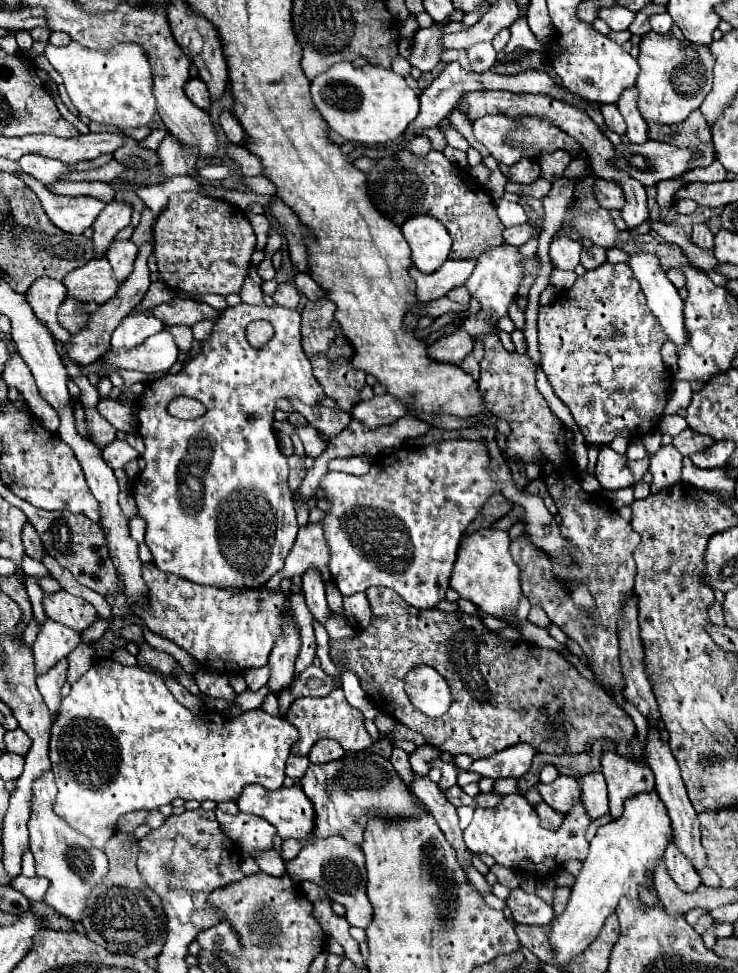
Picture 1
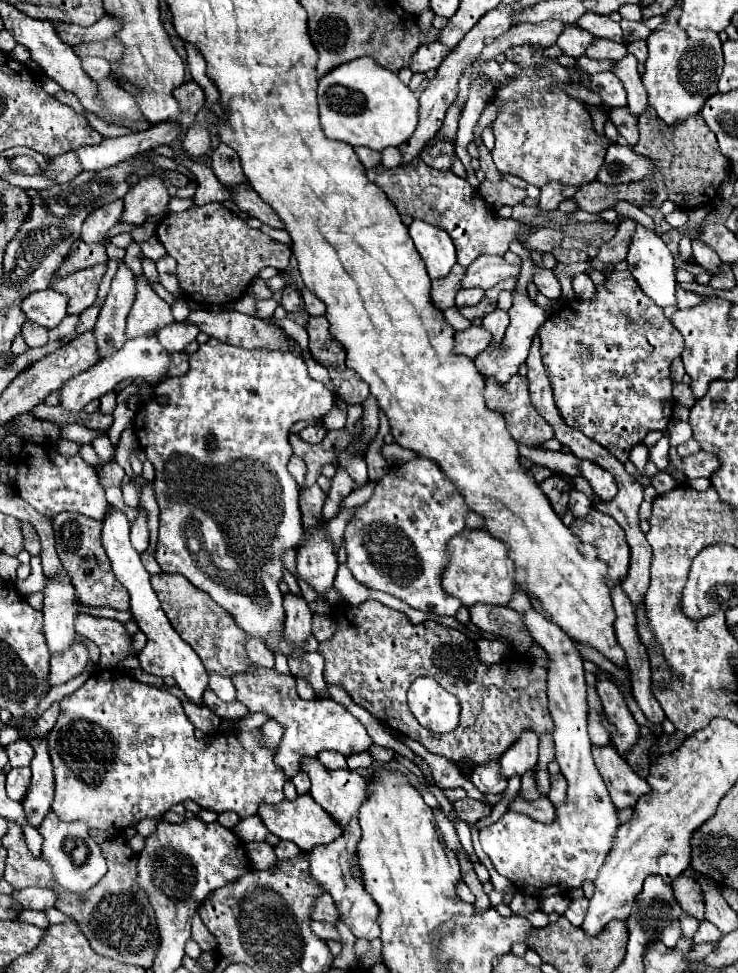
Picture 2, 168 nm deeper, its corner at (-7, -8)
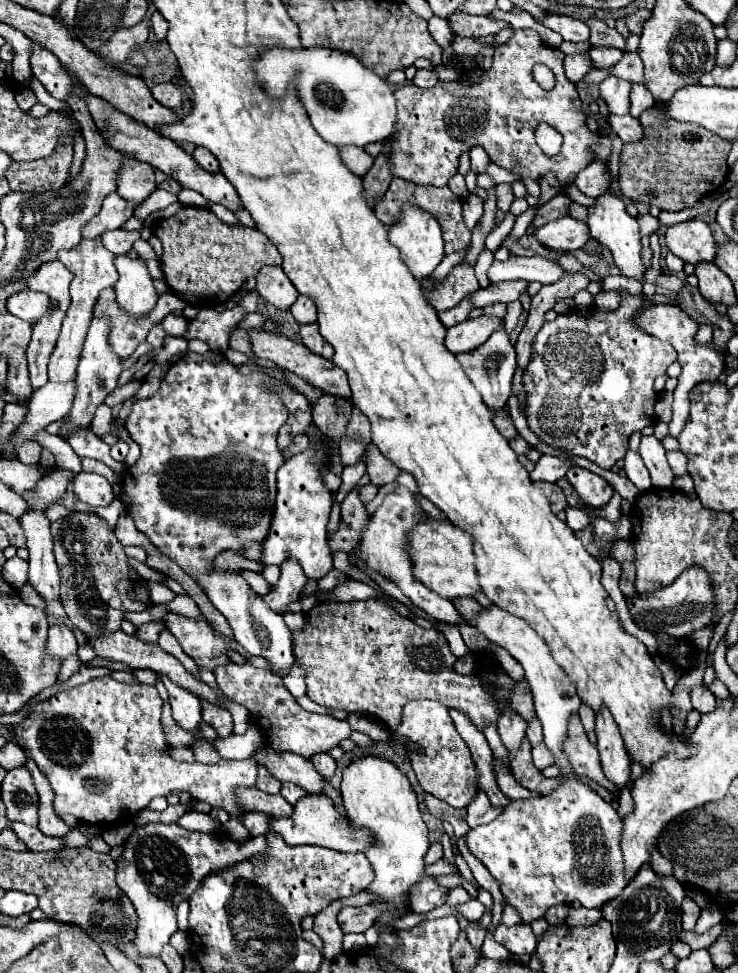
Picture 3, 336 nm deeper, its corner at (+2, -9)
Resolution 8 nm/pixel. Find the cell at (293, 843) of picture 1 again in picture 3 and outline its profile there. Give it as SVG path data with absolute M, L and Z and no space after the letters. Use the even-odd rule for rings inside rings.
M148 822L144 826L136 826L124 842L122 856L116 860L116 884L136 908L138 922L134 930L134 944L138 952L144 956L160 956L170 936L178 930L176 906L184 898L190 898L210 872L248 860L264 848L264 836L234 842L224 832L190 832L178 824Z

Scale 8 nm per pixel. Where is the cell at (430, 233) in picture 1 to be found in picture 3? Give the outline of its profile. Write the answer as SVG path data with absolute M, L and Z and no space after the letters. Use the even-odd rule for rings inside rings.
M404 206L398 222L388 226L388 240L400 250L402 262L408 266L412 276L416 280L424 280L432 274L432 270L442 262L444 258L444 242L440 224L432 214L426 214L426 210L420 210L418 206Z

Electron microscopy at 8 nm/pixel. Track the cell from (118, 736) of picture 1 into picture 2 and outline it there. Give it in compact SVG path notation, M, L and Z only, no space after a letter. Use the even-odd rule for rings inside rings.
M95 671L83 687L61 701L61 715L47 735L55 773L55 801L51 809L61 821L85 821L93 833L93 841L105 843L125 827L137 825L145 817L161 817L173 805L189 799L215 813L235 811L241 819L255 815L263 803L281 803L285 799L283 785L287 777L273 761L277 747L263 745L261 727L251 731L221 731L201 739L193 731L195 727L187 719L179 697L141 683L127 671ZM151 747L157 747L157 755L149 751Z

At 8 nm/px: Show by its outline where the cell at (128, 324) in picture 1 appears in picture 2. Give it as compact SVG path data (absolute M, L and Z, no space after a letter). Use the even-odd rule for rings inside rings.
M145 277L137 279L137 297L133 309L127 317L127 339L149 337L157 333L165 325L171 325L175 319L171 315L171 307L157 297L157 293L149 287Z

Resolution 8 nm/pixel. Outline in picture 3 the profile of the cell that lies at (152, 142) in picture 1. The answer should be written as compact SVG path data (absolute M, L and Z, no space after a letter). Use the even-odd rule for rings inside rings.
M182 188L177 197L181 200L179 202L188 206L205 207L209 204L201 194L189 188Z

